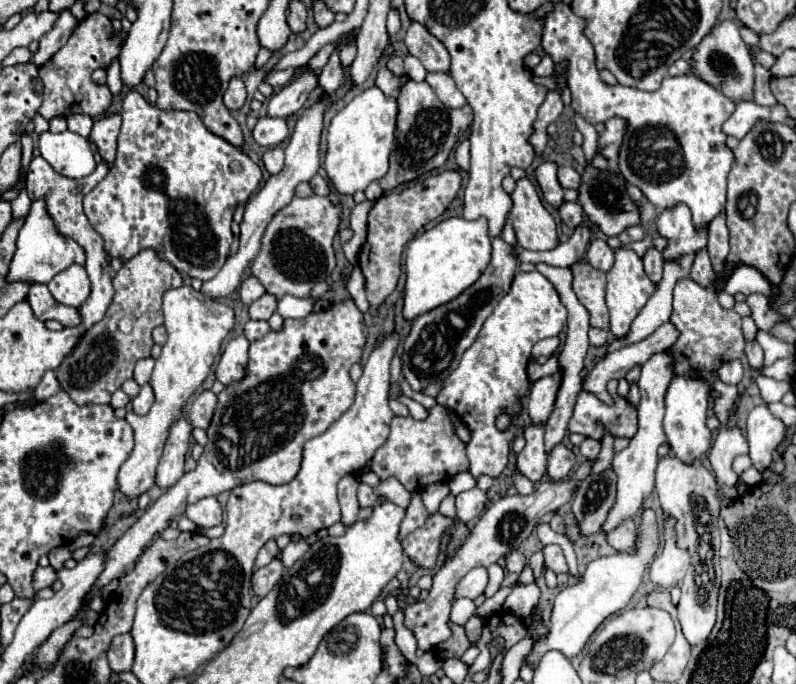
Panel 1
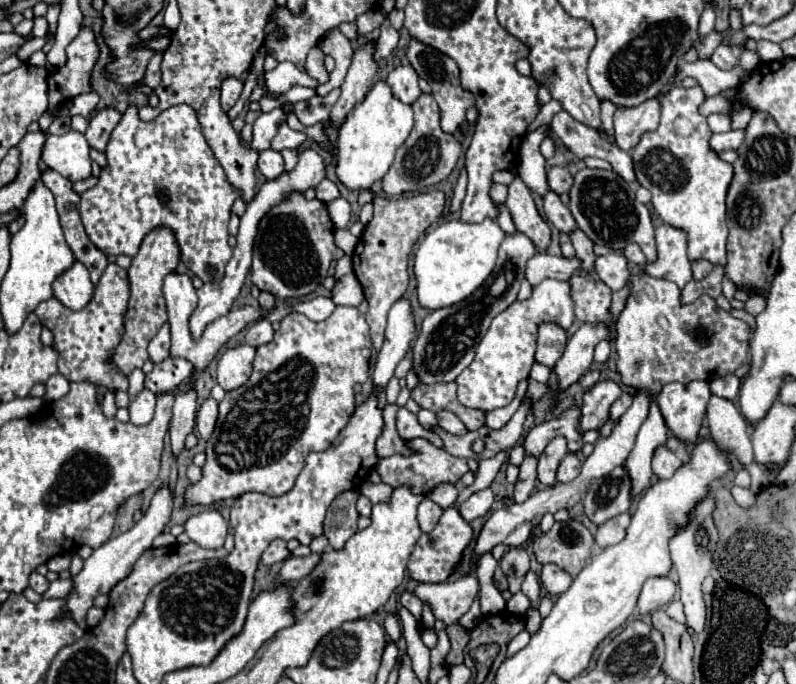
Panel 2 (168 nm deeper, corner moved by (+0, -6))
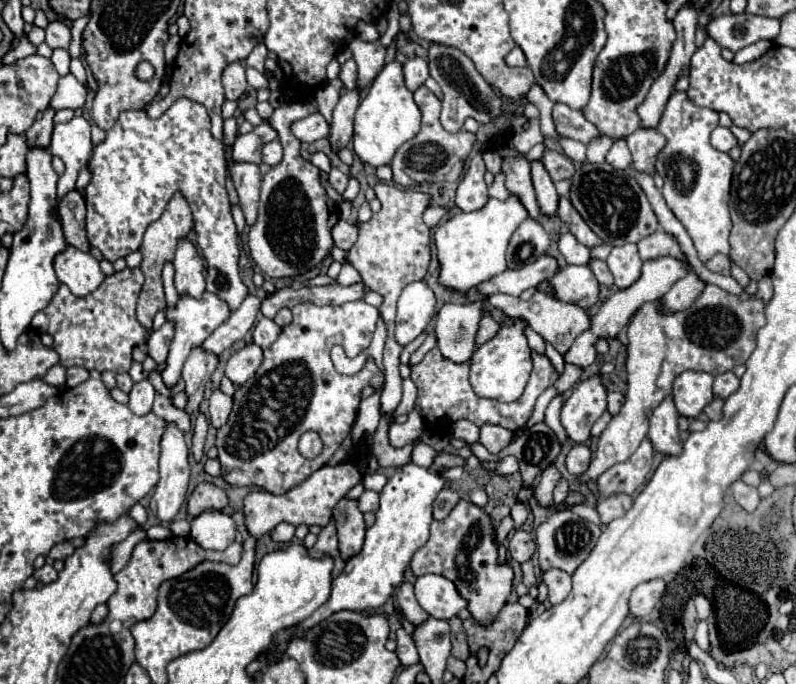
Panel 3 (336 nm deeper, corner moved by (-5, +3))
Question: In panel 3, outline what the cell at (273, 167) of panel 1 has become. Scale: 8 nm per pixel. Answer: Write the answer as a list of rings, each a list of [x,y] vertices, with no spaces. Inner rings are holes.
[[[275,139],[275,141],[271,141],[271,143],[267,143],[265,147],[263,147],[263,163],[265,165],[277,165],[279,161],[283,159],[283,147],[281,147],[281,143]]]

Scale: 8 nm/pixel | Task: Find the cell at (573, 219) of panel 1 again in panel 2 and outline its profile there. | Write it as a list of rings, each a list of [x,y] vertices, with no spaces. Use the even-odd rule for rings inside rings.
[[[576,228],[572,234],[570,234],[570,242],[572,242],[572,246],[574,246],[574,250],[576,250],[576,256],[582,260],[582,268],[586,270],[586,272],[590,272],[590,270],[594,270],[594,244],[592,244],[592,240],[580,230],[580,228]]]

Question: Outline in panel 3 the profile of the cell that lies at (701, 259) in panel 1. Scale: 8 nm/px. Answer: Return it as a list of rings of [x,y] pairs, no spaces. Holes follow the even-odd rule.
[[[721,253],[715,255],[713,259],[709,259],[705,265],[709,271],[715,271],[715,273],[723,273],[723,275],[731,273],[731,261],[727,255],[721,255]]]

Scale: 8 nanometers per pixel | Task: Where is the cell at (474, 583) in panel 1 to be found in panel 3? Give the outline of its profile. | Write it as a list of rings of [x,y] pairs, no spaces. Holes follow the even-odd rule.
[[[423,575],[415,581],[415,597],[429,617],[449,621],[455,617],[467,601],[457,593],[453,581],[443,575]]]

